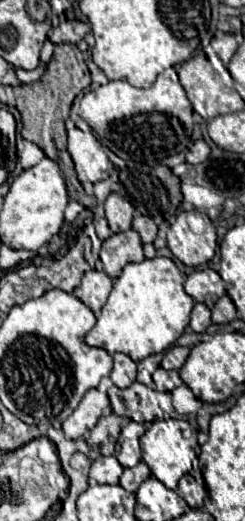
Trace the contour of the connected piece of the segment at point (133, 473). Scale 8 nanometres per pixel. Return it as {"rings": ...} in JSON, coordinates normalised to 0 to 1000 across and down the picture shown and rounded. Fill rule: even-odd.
{"rings":[[[571,887],[547,898],[514,898],[506,902],[506,910],[490,917],[490,933],[506,940],[522,940],[522,944],[555,944],[571,937],[571,929],[588,921],[604,921],[604,917],[612,917],[612,898],[588,887]]]}

